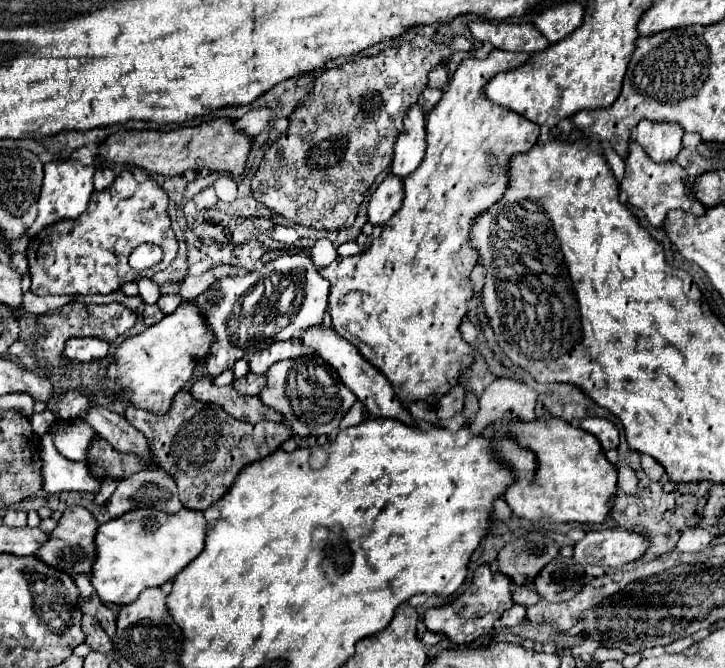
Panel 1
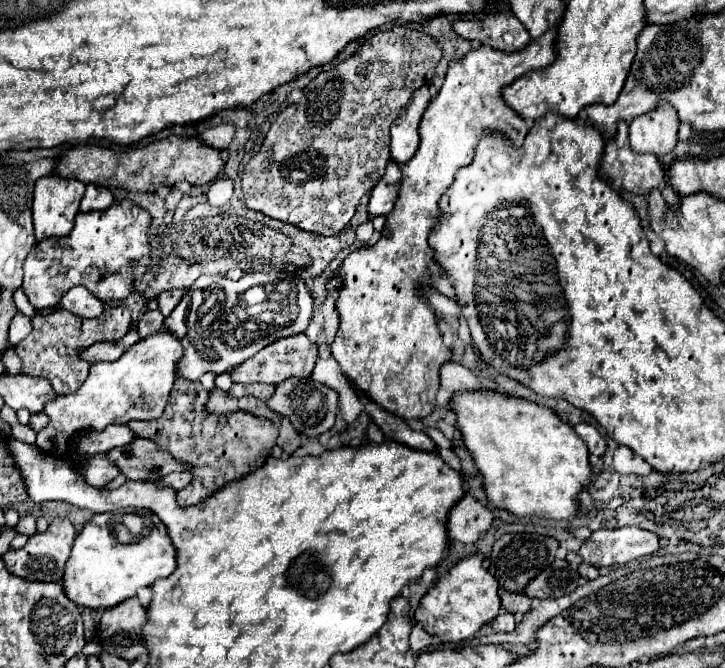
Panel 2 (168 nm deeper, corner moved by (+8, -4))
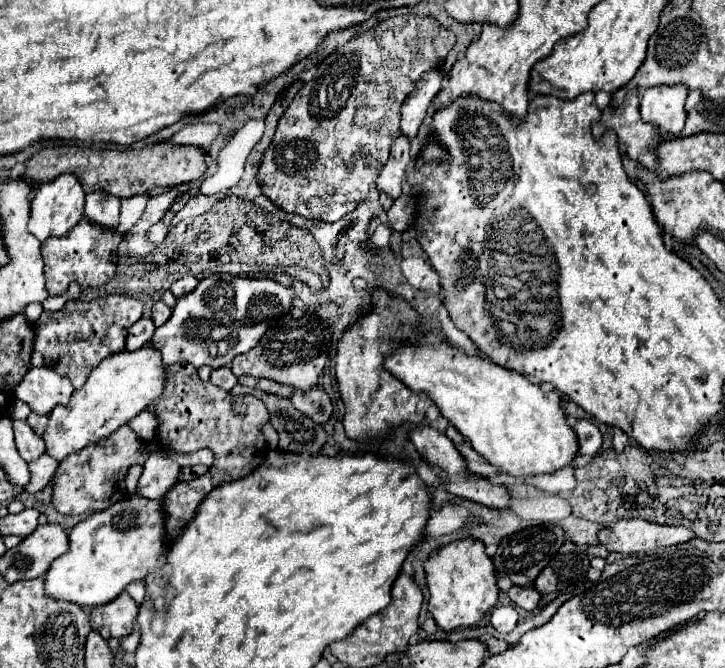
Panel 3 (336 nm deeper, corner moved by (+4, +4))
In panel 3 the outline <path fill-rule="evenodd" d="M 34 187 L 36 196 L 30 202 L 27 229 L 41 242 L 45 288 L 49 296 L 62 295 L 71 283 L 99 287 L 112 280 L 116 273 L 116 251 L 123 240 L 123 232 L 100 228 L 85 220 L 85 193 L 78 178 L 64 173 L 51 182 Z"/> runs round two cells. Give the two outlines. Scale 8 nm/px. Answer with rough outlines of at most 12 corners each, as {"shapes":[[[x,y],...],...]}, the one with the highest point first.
{"shapes":[[[78,178],[34,186],[27,229],[44,243],[85,219]],[[83,219],[41,243],[49,296],[104,285],[123,232]]]}

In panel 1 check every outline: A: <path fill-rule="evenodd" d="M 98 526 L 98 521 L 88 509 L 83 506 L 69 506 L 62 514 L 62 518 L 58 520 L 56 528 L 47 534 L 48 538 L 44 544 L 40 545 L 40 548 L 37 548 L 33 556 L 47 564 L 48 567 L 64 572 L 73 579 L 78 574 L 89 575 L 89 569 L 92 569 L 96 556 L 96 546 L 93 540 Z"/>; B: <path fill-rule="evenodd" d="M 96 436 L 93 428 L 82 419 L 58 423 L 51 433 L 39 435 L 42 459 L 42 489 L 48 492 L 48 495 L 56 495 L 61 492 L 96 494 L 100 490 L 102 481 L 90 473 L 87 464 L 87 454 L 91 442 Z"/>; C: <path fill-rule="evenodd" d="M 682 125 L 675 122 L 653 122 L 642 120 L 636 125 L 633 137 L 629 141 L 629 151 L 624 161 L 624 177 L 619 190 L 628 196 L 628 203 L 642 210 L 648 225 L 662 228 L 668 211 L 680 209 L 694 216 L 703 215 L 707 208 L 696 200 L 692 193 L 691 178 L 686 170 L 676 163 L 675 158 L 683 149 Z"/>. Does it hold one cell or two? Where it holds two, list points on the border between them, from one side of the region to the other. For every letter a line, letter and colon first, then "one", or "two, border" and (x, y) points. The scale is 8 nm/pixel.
A: one
B: two, border (51, 433), (55, 447), (64, 456), (74, 460), (86, 461)
C: two, border (631, 138), (651, 159), (655, 161), (674, 161)

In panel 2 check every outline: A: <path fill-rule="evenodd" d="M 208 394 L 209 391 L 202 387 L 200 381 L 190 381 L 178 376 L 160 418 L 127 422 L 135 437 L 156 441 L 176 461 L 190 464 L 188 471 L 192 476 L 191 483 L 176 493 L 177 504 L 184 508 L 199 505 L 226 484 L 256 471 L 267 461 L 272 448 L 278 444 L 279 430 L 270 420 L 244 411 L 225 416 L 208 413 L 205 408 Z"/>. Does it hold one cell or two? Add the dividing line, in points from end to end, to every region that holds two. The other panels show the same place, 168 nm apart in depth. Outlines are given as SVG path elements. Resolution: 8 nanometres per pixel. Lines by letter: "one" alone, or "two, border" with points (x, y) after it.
A: one

